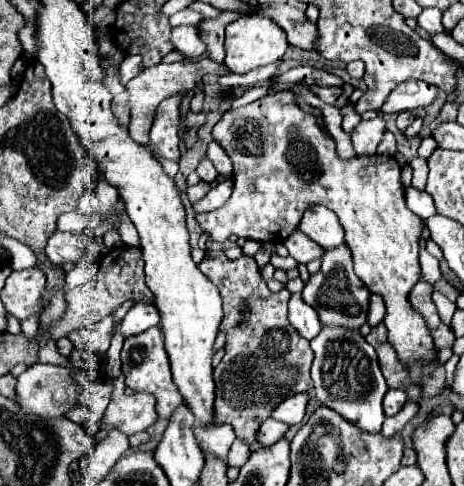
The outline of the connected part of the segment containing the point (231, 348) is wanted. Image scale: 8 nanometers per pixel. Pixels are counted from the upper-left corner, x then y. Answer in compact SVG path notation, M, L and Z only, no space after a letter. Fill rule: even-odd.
M211 250L199 264L199 270L219 288L225 310L221 330L227 332L227 342L225 356L215 368L215 420L217 424L229 422L235 434L243 438L251 450L257 450L261 446L255 442L255 434L277 404L287 400L291 394L309 392L313 388L309 376L313 350L309 340L297 336L297 330L287 320L289 290L273 294L261 278L253 256L229 260L221 250ZM243 298L251 304L251 316L245 324L241 324L239 314L239 302Z

